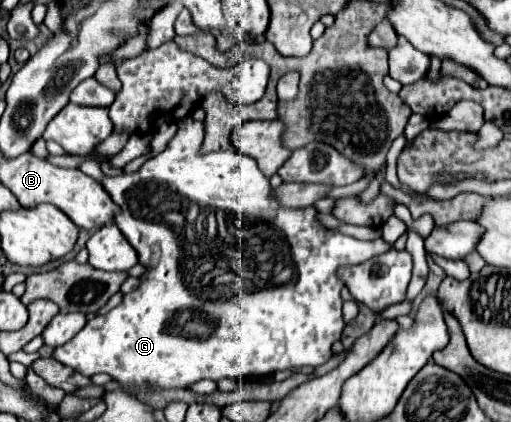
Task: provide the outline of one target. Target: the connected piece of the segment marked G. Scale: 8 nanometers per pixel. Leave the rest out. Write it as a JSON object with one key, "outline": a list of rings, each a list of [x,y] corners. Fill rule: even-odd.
{"outline":[[[184,118],[166,150],[134,174],[112,178],[104,176],[96,162],[80,162],[80,170],[102,180],[104,190],[120,208],[114,224],[138,252],[140,264],[146,266],[138,290],[124,294],[124,300],[114,310],[92,318],[72,342],[56,348],[54,358],[84,376],[104,372],[126,386],[190,388],[204,378],[218,382],[222,378],[262,378],[296,366],[316,368],[332,356],[330,348],[340,340],[344,328],[340,298],[344,284],[336,276],[336,268],[362,264],[392,248],[382,238],[358,240],[326,230],[316,222],[312,206],[280,206],[272,198],[268,178],[252,158],[234,152],[200,154],[202,132],[194,122]],[[178,196],[190,202],[174,200]],[[210,214],[218,220],[212,234],[208,234]]]}

